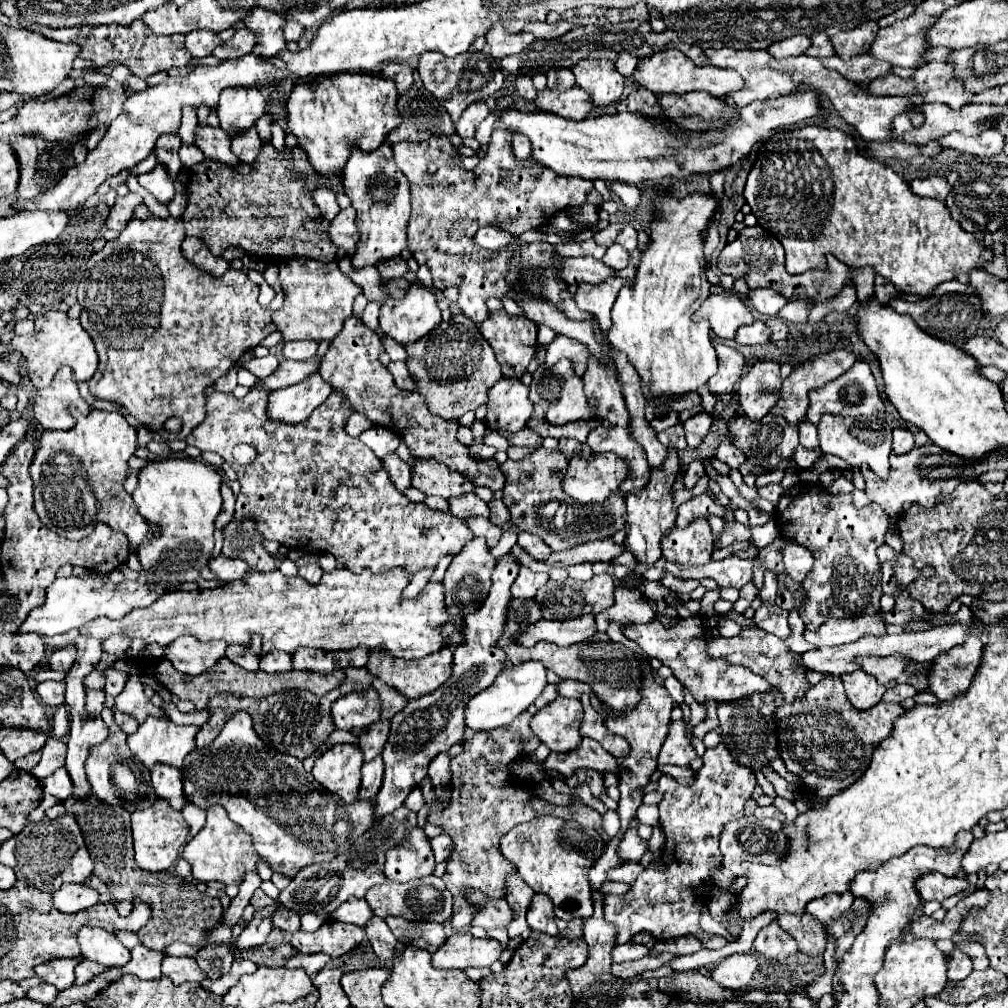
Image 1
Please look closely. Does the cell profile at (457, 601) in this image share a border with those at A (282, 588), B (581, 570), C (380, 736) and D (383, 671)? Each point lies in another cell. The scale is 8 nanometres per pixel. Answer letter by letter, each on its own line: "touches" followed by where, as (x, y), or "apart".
A: touches (445, 602)
B: apart
C: apart
D: apart

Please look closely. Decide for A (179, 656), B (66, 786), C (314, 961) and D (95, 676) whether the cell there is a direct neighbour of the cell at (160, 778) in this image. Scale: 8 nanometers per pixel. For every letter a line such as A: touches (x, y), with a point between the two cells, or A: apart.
A: apart
B: apart
C: apart
D: apart

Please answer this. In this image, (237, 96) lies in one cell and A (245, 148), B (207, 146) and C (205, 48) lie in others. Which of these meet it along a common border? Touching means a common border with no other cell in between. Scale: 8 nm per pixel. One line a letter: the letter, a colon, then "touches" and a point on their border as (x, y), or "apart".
A: touches (242, 131)
B: touches (224, 130)
C: apart

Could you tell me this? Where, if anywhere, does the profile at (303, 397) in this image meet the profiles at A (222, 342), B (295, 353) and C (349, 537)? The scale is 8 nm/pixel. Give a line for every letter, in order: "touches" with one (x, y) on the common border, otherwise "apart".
A: apart
B: apart
C: touches (293, 422)

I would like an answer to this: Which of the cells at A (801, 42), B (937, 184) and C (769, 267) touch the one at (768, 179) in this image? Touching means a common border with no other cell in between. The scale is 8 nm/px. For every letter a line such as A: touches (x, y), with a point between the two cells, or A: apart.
A: apart
B: touches (923, 196)
C: touches (784, 253)

